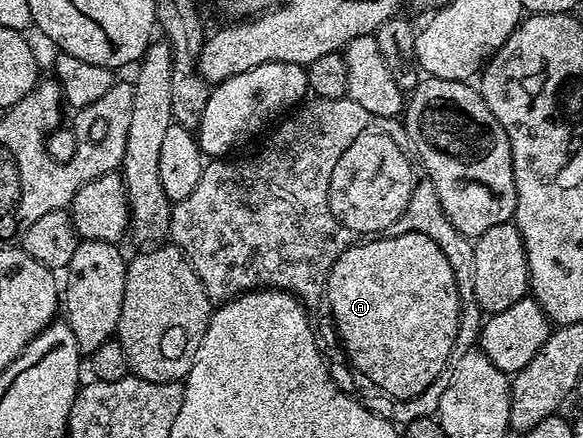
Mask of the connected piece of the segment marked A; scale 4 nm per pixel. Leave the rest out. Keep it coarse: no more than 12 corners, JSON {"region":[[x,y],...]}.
{"region":[[410,231],[347,247],[325,296],[392,400],[448,368],[462,303]]}

